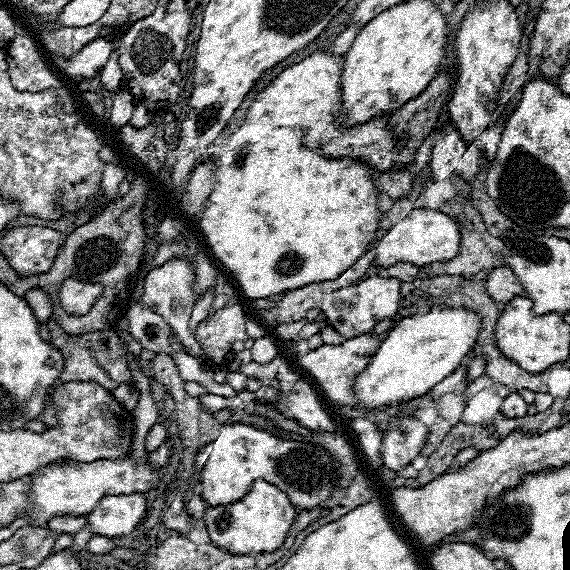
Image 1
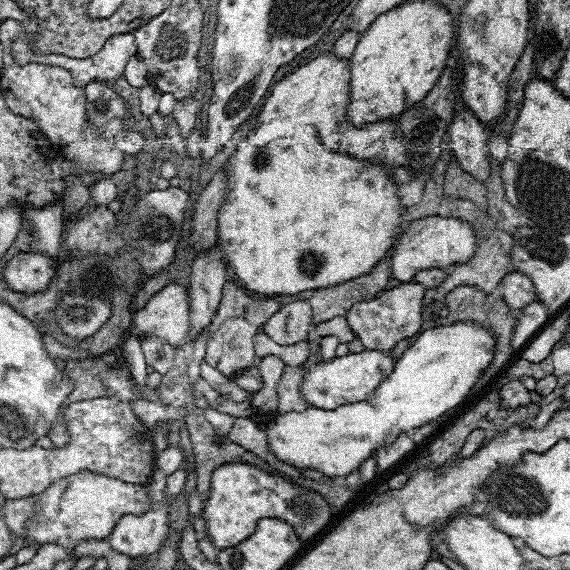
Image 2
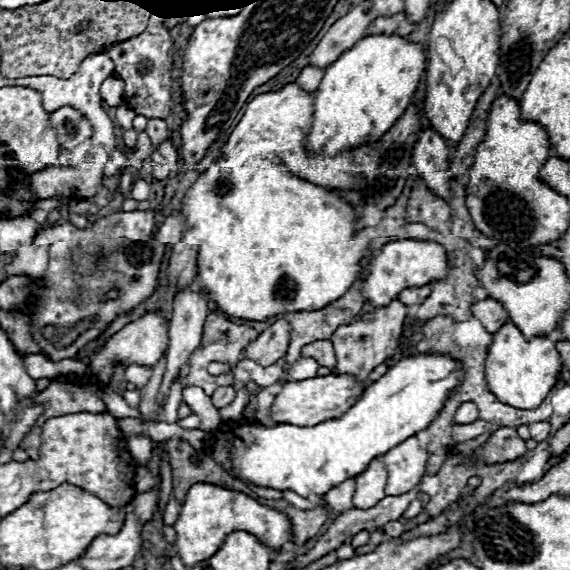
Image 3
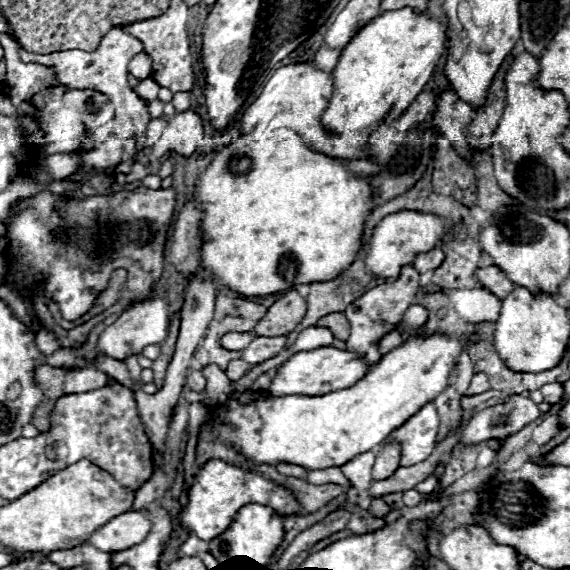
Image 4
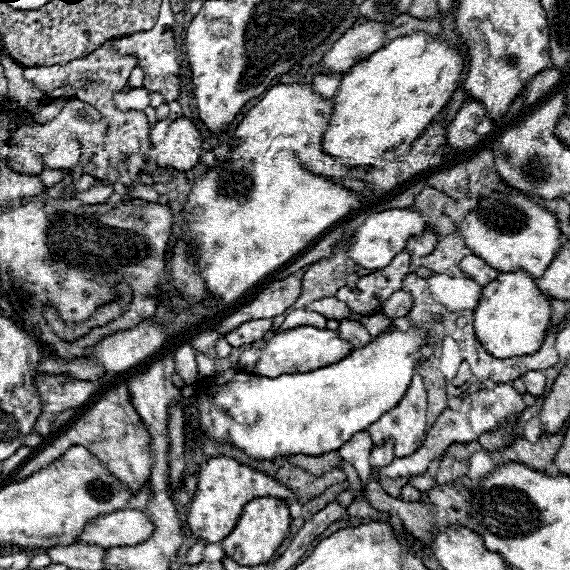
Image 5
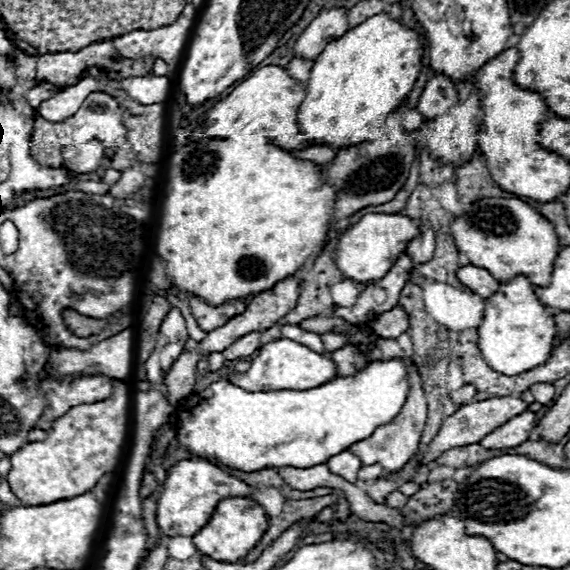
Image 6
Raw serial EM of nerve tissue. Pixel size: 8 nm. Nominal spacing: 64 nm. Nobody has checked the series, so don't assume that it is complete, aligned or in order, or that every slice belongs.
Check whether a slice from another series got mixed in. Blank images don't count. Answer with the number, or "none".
none

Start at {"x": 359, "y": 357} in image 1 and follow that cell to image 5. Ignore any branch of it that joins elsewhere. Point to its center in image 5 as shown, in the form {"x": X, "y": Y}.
{"x": 305, "y": 348}

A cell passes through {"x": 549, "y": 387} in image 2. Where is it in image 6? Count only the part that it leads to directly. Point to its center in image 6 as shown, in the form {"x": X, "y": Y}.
{"x": 544, "y": 392}

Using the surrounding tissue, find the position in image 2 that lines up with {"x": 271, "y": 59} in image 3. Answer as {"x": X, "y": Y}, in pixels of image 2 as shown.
{"x": 298, "y": 34}

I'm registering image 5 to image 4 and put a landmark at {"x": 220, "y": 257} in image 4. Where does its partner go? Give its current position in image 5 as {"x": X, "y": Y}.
{"x": 230, "y": 274}

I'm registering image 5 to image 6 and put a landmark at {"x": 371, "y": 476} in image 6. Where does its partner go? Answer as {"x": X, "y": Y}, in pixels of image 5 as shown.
{"x": 382, "y": 465}

